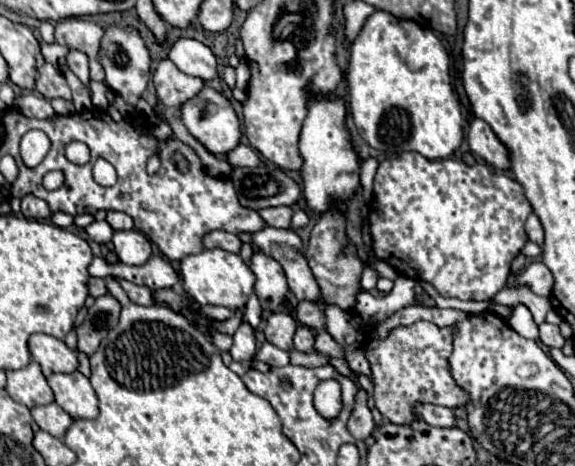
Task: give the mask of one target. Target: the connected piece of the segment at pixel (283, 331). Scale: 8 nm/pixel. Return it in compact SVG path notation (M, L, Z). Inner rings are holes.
M275 312L266 320L264 329L267 342L271 342L273 346L291 352L293 350L293 336L297 332L297 322L293 316L283 314L283 312Z

